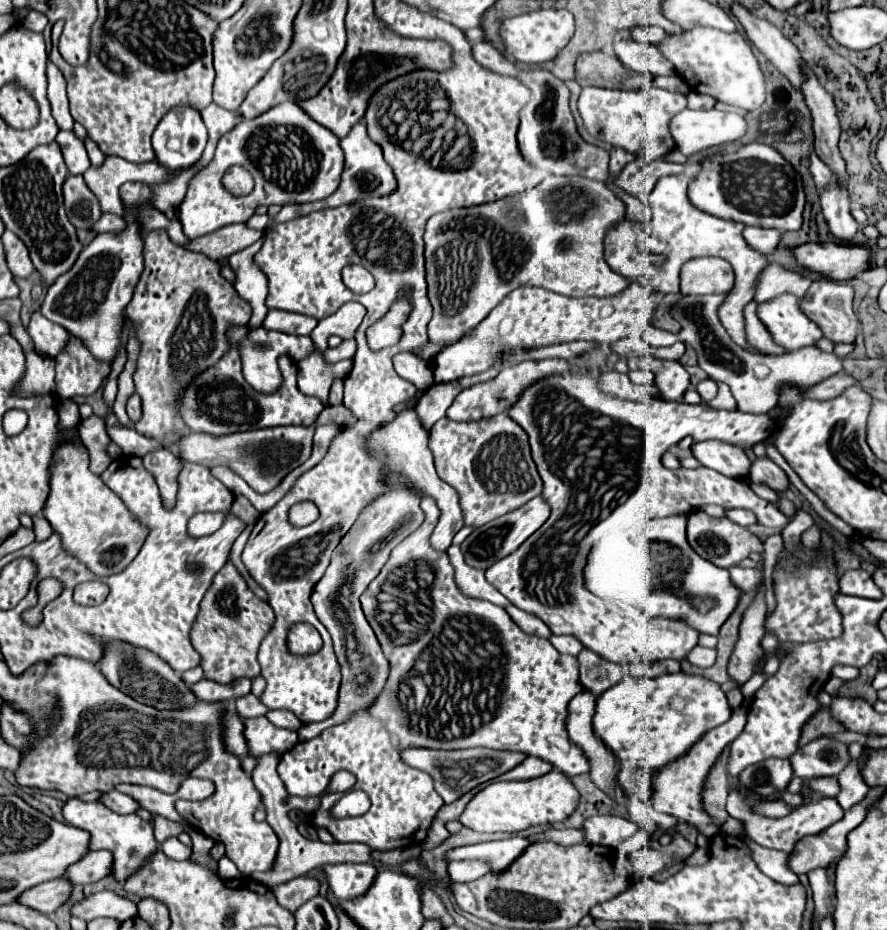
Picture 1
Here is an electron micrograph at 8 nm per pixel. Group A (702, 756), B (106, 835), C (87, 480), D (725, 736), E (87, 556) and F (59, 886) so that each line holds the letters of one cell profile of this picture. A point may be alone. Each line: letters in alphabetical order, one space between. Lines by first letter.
A D
B
C E
F

